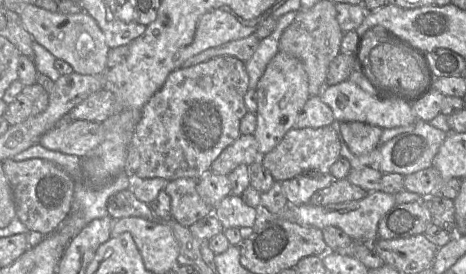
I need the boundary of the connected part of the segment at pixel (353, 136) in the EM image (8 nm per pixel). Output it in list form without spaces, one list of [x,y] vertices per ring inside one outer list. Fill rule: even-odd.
[[[340,122],[340,131],[352,154],[365,156],[377,146],[383,129],[364,122]]]

